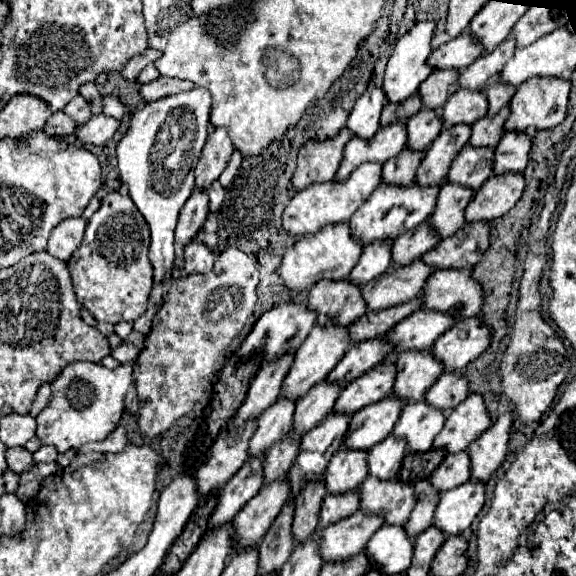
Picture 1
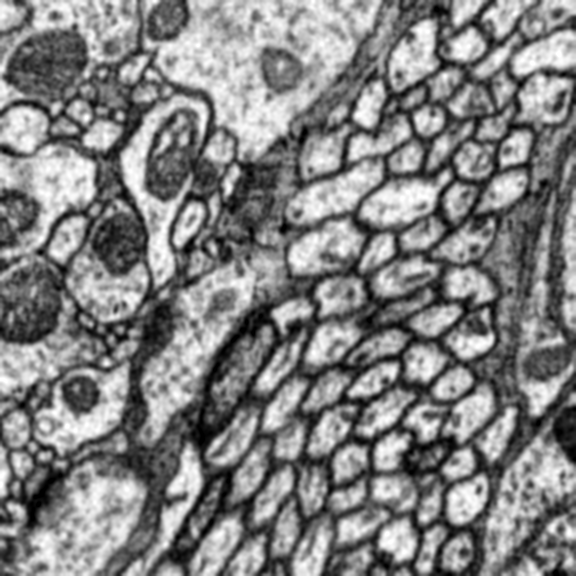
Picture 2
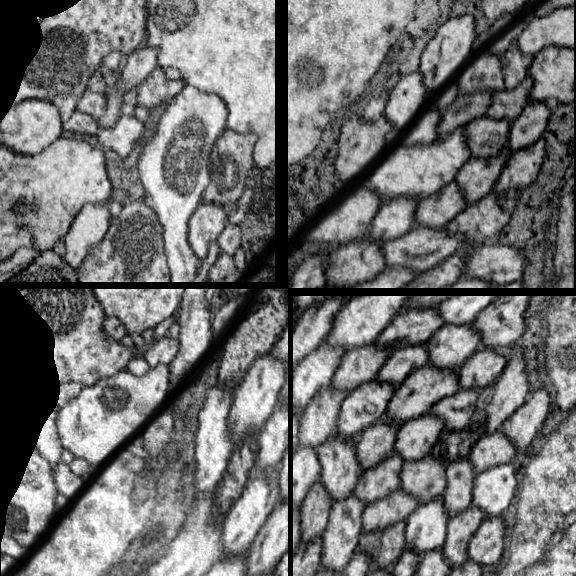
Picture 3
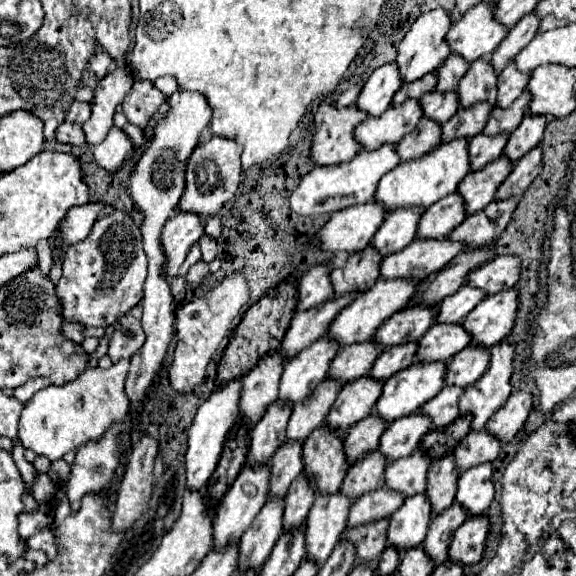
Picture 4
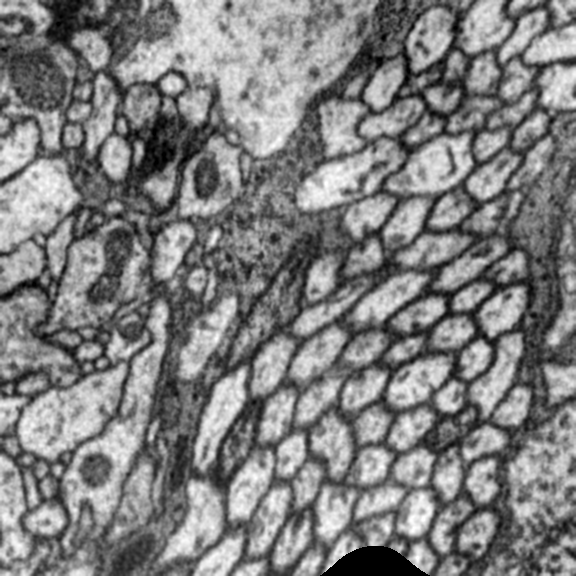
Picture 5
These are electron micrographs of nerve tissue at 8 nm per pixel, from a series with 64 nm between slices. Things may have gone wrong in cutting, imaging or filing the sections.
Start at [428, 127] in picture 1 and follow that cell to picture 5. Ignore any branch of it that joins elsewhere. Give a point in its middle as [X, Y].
[443, 98]

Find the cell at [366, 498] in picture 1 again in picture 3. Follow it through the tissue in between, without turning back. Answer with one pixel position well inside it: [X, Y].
[426, 479]

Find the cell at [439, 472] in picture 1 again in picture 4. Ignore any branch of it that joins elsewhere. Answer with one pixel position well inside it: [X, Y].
[479, 448]

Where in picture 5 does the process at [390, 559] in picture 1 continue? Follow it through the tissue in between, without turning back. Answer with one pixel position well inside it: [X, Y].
[416, 514]

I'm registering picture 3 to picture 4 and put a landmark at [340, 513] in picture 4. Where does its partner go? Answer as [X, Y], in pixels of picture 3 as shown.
[362, 507]

